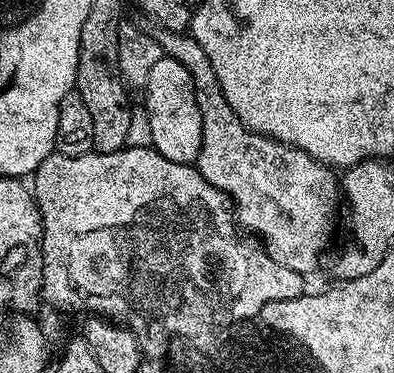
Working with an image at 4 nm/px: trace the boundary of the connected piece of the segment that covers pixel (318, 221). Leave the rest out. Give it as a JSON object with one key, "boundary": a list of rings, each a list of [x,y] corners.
{"boundary":[[[154,27],[152,34],[162,47],[163,56],[174,58],[191,74],[196,105],[199,106],[203,121],[202,144],[196,160],[198,172],[204,177],[204,181],[208,181],[208,185],[230,196],[237,222],[243,228],[246,226],[252,234],[259,235],[254,237],[260,240],[261,246],[272,257],[272,261],[304,277],[309,276],[309,271],[317,269],[318,262],[334,235],[334,210],[337,209],[338,203],[340,207],[340,183],[335,172],[300,149],[249,131],[240,121],[240,117],[232,113],[232,105],[228,105],[228,101],[222,96],[216,73],[212,69],[212,61],[208,61],[208,53],[200,49],[193,35],[181,31],[165,31],[162,27]]]}

